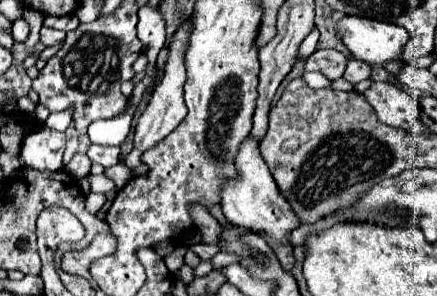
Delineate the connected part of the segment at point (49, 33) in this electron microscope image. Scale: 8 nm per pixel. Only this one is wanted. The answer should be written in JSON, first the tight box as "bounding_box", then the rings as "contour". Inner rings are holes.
{"bounding_box":[40,26,66,47],"contour":[[[43,26],[40,30],[40,42],[45,47],[50,47],[58,41],[62,41],[66,37],[66,31],[58,31],[58,29],[50,29],[50,27]]]}

